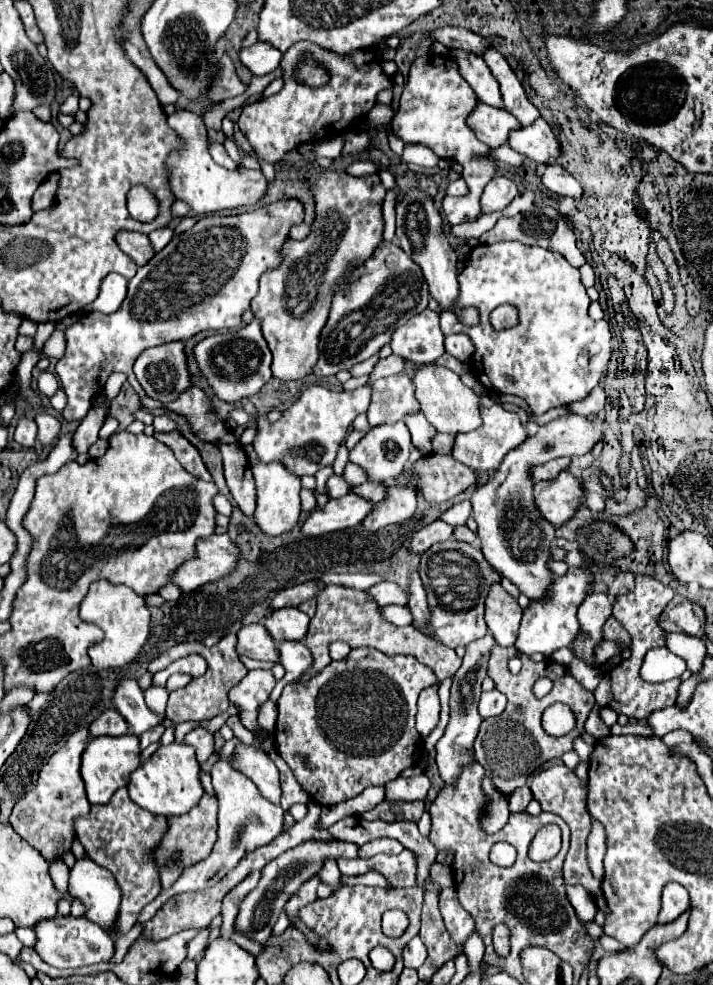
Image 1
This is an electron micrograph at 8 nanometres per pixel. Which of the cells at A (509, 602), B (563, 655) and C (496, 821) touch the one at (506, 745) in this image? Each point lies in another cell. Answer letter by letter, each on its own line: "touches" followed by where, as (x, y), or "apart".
A: touches (505, 646)
B: touches (557, 663)
C: touches (494, 785)

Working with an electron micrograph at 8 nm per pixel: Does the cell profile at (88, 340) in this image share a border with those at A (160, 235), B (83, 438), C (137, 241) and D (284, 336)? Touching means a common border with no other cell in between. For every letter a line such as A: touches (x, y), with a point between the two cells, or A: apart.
A: touches (165, 245)
B: touches (87, 413)
C: touches (148, 260)
D: touches (269, 270)

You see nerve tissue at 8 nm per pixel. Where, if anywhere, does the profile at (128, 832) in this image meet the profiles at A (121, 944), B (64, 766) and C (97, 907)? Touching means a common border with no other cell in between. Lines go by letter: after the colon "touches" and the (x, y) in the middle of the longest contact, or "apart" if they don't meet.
A: touches (130, 928)
B: touches (77, 818)
C: touches (118, 887)

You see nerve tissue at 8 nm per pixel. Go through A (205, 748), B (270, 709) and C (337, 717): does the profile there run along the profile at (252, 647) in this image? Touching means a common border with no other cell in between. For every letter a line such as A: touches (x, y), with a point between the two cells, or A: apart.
A: apart
B: apart
C: apart

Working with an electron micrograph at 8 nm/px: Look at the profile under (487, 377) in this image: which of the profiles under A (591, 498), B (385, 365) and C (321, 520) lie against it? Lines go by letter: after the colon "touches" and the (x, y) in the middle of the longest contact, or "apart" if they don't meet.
A: apart
B: apart
C: apart

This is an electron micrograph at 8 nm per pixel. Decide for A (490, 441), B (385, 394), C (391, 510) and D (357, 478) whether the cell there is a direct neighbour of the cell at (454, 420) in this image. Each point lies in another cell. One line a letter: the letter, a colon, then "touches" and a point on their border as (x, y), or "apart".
A: touches (473, 429)
B: touches (414, 393)
C: apart
D: apart

